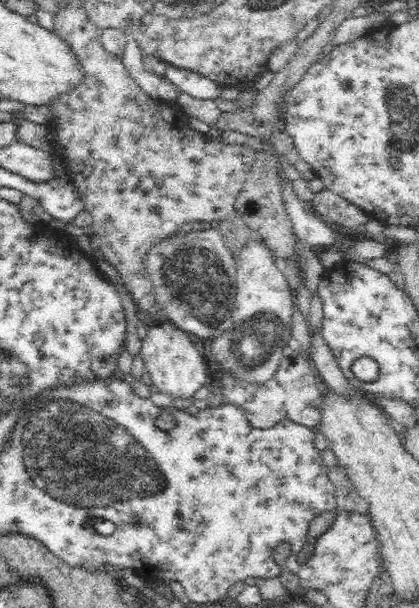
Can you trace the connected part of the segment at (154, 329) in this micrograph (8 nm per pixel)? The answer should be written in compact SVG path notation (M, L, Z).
M167 320L152 325L141 342L140 356L145 364L145 378L152 390L165 393L174 399L191 400L200 388L208 385L208 368L204 356L197 351L187 332L175 326L173 322Z

